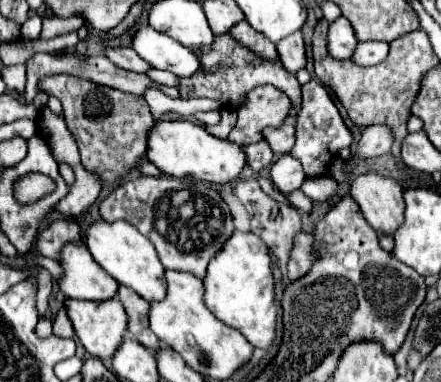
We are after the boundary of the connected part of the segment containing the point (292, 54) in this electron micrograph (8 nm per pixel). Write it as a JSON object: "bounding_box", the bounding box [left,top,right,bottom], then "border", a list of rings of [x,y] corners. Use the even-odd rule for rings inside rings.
{"bounding_box":[276,31,306,75],"border":[[[296,31],[294,35],[282,39],[276,47],[278,47],[280,61],[286,67],[286,71],[296,75],[300,69],[306,67],[306,53],[304,53],[304,41],[302,41],[300,31]]]}

